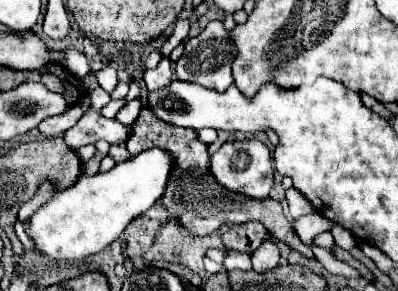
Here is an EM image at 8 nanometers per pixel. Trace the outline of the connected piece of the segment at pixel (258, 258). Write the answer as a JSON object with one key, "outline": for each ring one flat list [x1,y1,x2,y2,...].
{"outline":[[265,239,259,249,251,255,253,261,253,269,263,273,263,271,271,271,277,263,279,263,279,249,275,247,275,243,271,239]]}

